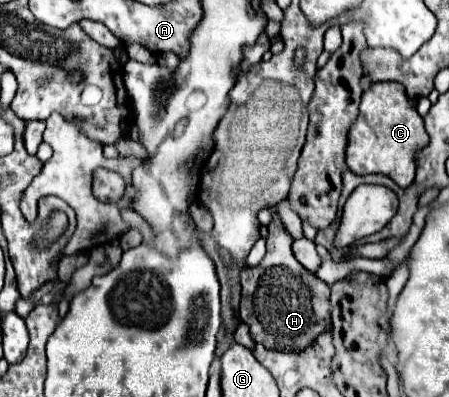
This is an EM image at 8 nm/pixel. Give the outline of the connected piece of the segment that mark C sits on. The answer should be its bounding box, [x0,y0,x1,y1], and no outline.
[346,83,428,187]

